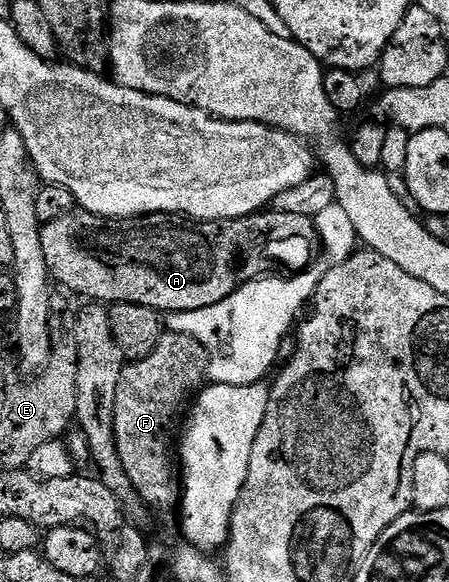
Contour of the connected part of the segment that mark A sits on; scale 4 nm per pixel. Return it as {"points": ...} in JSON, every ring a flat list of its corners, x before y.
{"points":[[76,208,69,215,61,219,53,219,43,225,41,231,41,251,45,251,45,263,51,272,52,282,64,285,75,293,87,297,91,303,137,303,141,307,153,307,161,315,172,313,184,313,185,311,201,311,201,307,213,307,213,303,221,303,229,299,249,281,258,281,260,277,270,274,280,265,283,271,302,271,312,264,320,256,321,242,319,232,315,230,314,220,305,215,285,215,274,211,260,211,250,213,247,217,238,217,232,221,195,221,183,226,182,220,176,219,170,213,149,213,145,217,98,217,96,213,87,213,84,209]]}

